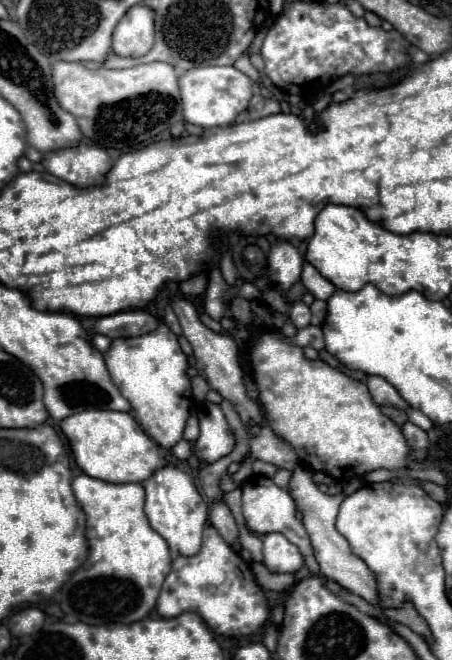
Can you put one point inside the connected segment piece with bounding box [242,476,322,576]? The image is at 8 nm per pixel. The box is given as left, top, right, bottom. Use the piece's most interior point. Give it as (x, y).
(267, 508)

